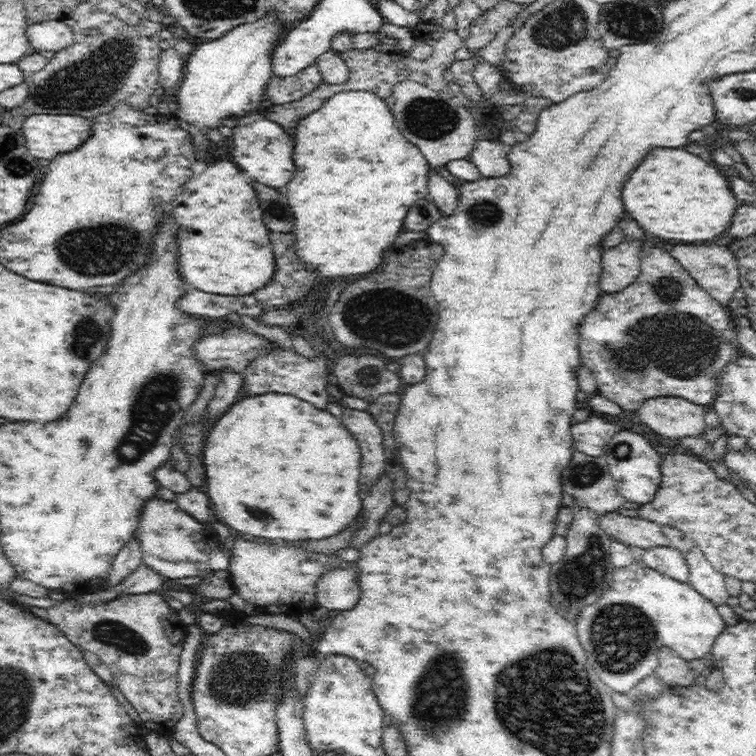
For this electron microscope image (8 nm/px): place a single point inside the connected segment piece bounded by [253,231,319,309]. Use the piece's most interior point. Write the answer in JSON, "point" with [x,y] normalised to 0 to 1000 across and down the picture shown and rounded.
{"point":[388,369]}

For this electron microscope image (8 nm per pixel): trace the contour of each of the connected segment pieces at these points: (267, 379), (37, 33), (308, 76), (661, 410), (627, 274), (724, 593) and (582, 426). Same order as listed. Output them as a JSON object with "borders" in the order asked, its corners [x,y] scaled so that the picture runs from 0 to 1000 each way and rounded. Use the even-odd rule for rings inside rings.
{"borders":[[[[369,460],[365,467],[356,467],[349,472],[339,474],[336,479],[331,479],[331,484],[323,492],[323,515],[328,522],[354,521],[354,519],[386,521],[413,532],[421,540],[431,540],[437,533],[433,508],[437,508],[439,497],[431,478],[430,471],[422,468],[407,476],[389,463]]],[[[60,26],[38,32],[34,37],[38,58],[44,67],[74,69],[97,56],[94,36],[85,26]]],[[[415,82],[389,101],[373,102],[361,99],[354,107],[351,122],[357,138],[372,139],[405,127],[423,110],[426,110],[423,91]]],[[[899,525],[860,526],[844,548],[849,558],[881,579],[925,577],[935,565],[931,536]]],[[[828,311],[825,317],[795,333],[792,377],[803,388],[817,388],[841,370],[849,347],[849,319]]],[[[922,724],[906,731],[906,742],[911,751],[909,770],[921,783],[937,791],[947,803],[960,800],[966,787],[958,772],[958,759],[950,757]]],[[[782,548],[772,558],[757,563],[757,595],[771,598],[776,603],[791,604],[807,581],[817,571],[817,563]]]]}

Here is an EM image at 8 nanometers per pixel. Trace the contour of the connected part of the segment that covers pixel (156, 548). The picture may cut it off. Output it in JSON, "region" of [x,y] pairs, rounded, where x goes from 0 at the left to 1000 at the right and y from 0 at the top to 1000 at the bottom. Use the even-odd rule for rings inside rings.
{"region":[[[209,656],[198,659],[190,668],[183,701],[177,706],[185,716],[189,746],[222,766],[278,763],[282,754],[276,747],[276,733],[291,720],[291,712],[278,693],[246,680],[233,663],[217,661]]]}

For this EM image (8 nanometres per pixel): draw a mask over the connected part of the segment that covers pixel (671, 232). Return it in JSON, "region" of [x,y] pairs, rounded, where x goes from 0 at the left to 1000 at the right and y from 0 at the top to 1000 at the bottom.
{"region":[[[902,196],[860,198],[825,243],[823,265],[833,288],[839,288],[852,304],[902,321],[947,315],[963,304],[974,278],[971,257],[947,220]]]}

